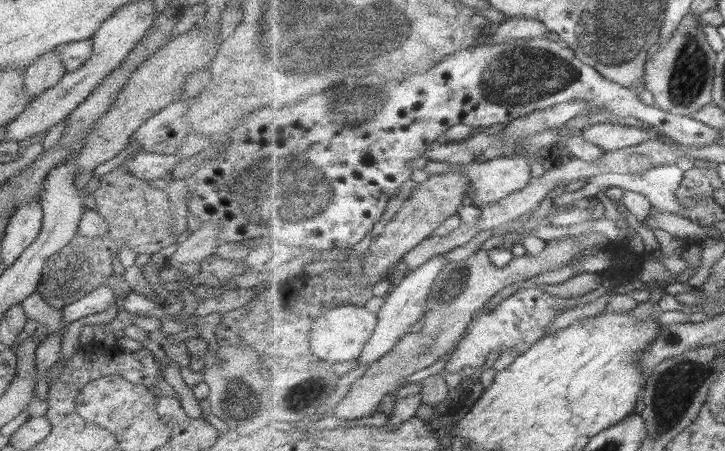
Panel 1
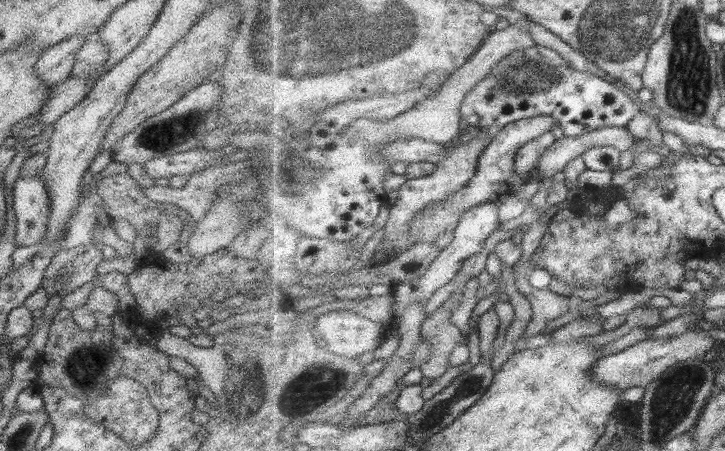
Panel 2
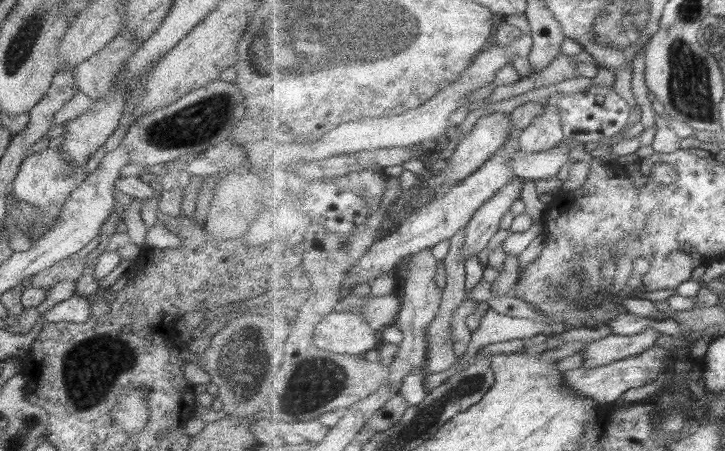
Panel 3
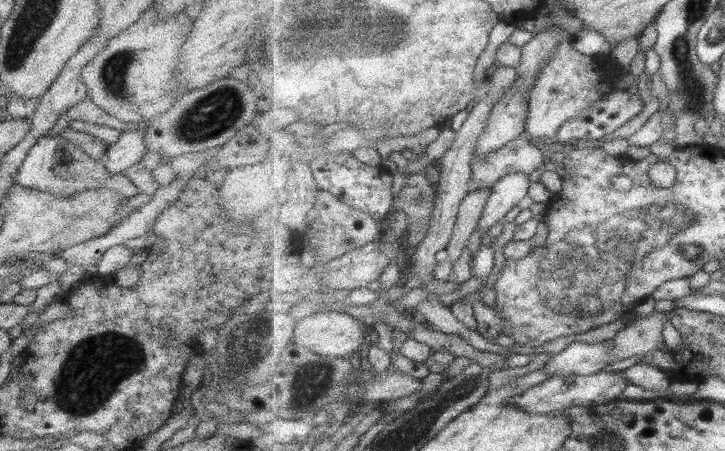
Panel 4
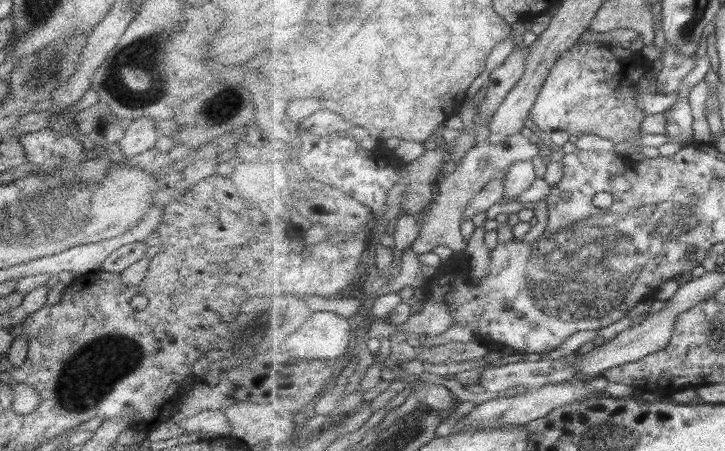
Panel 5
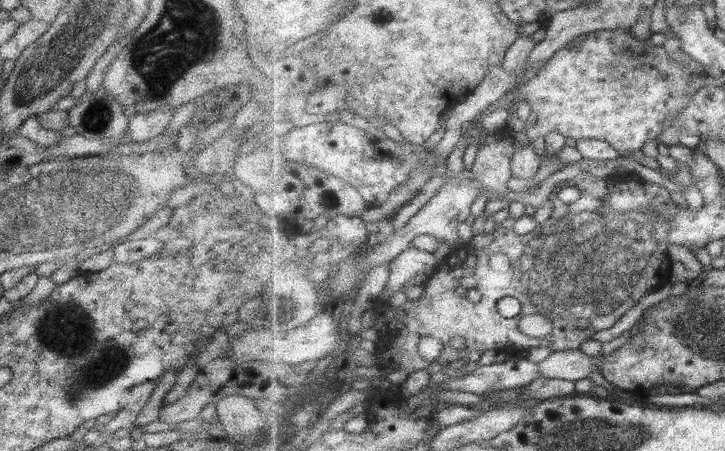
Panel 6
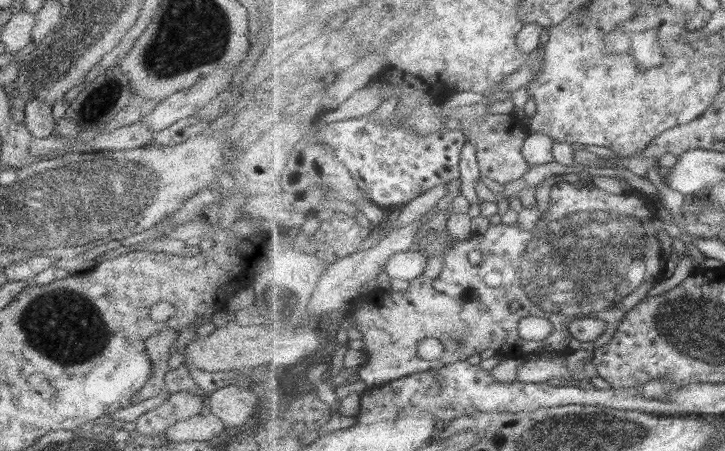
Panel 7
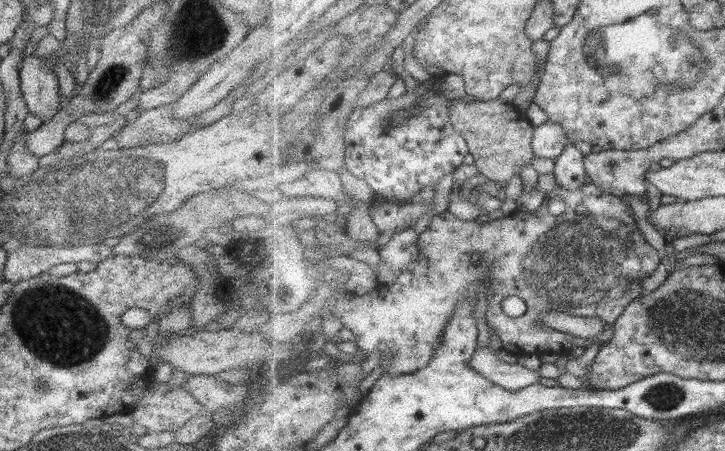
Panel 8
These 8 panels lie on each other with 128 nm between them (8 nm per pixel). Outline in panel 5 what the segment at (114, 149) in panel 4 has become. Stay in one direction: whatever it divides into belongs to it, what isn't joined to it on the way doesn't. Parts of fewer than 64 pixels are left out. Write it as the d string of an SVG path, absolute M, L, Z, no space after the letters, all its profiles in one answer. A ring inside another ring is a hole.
M139 117L126 124L124 135L118 142L119 150L125 158L153 148L153 143L159 137L153 125L155 121L153 117Z

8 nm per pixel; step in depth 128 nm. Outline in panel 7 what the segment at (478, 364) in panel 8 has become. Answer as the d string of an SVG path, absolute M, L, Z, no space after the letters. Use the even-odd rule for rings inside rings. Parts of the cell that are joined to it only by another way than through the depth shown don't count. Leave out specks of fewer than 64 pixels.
M554 352L551 361L533 357L523 363L517 371L516 380L527 384L545 383L549 378L559 377L571 380L571 375L565 365L565 356ZM562 358L563 361L558 360Z

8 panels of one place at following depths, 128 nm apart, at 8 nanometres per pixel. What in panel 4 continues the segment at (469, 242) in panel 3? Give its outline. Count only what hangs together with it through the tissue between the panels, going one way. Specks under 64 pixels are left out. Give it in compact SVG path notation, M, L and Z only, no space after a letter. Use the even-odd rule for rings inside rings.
M516 172L504 176L492 187L492 195L483 211L482 219L479 222L479 232L487 233L491 226L499 223L499 220L511 212L515 206L531 192L531 180L524 172Z

